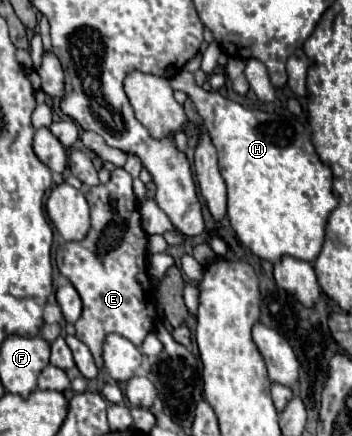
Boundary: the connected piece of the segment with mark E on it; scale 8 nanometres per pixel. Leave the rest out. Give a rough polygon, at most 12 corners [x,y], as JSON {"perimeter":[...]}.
{"perimeter":[[131,176],[81,192],[91,230],[57,248],[83,300],[77,338],[103,368],[115,332],[141,346],[157,306]]}

